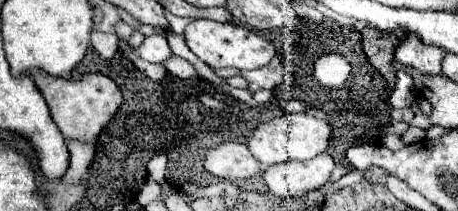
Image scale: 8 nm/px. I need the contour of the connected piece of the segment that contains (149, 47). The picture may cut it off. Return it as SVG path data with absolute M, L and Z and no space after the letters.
M151 35L151 37L145 37L143 43L135 49L137 55L145 61L151 61L151 63L163 63L165 59L171 57L171 49L169 49L169 43L165 37L159 37L159 35Z

